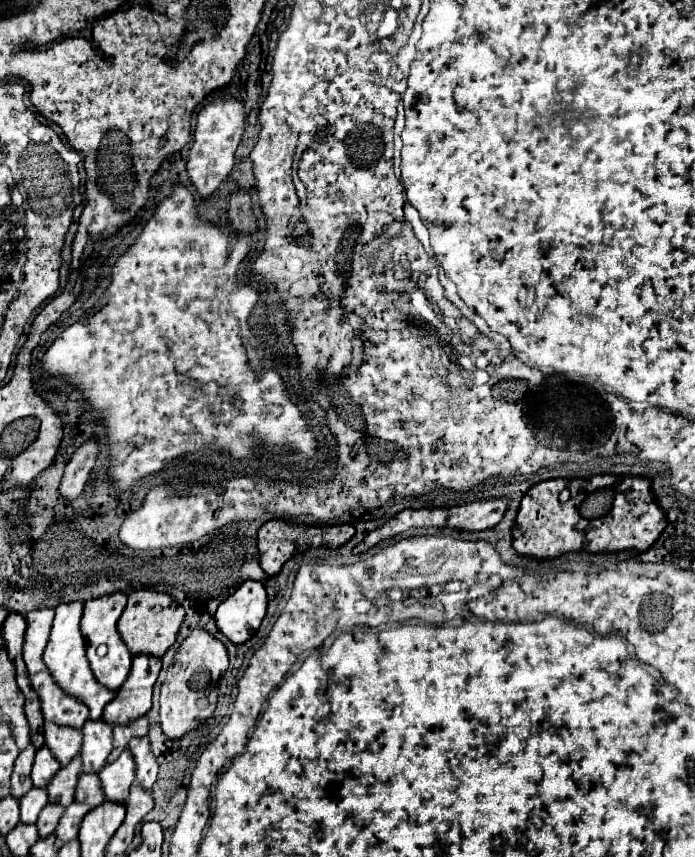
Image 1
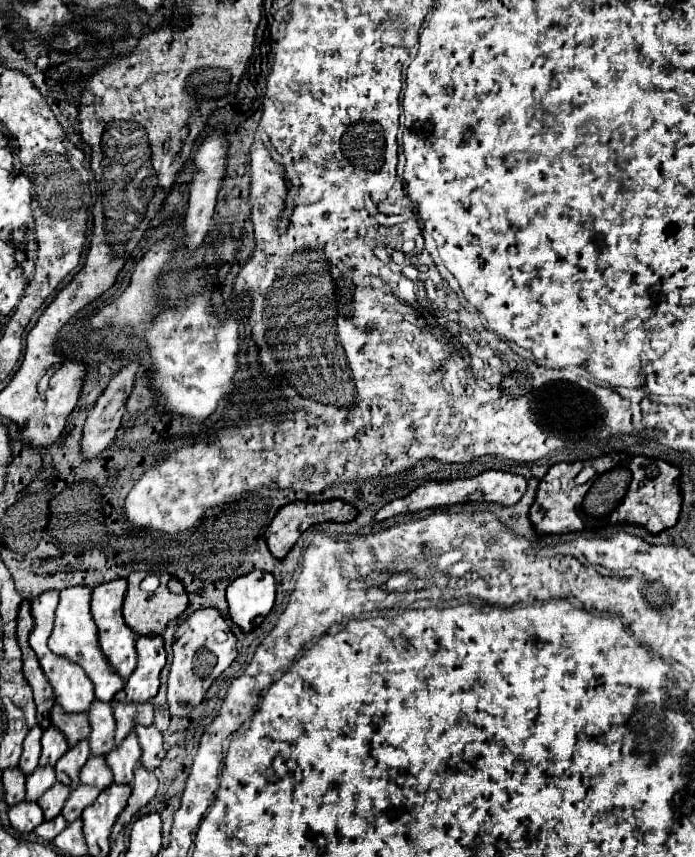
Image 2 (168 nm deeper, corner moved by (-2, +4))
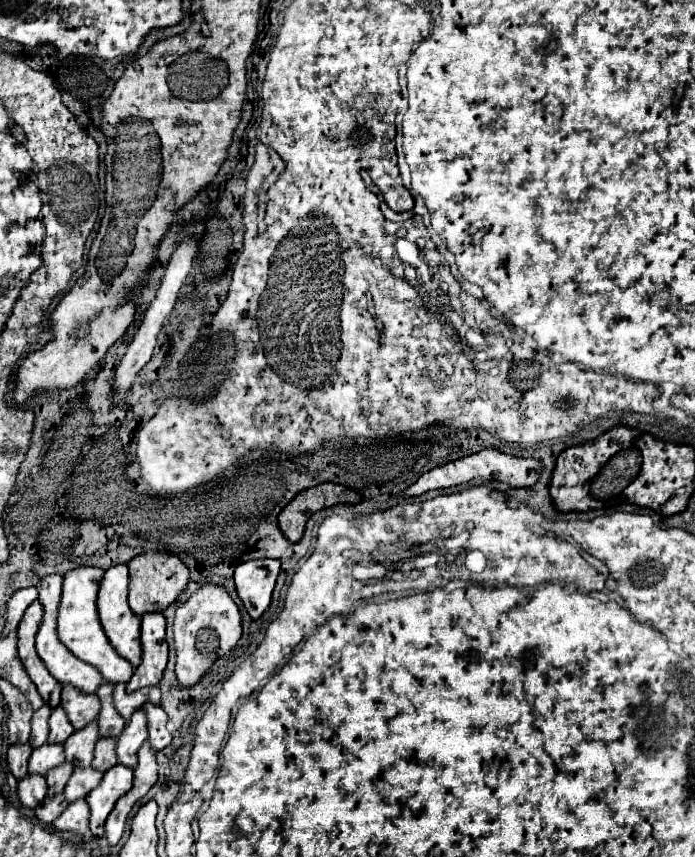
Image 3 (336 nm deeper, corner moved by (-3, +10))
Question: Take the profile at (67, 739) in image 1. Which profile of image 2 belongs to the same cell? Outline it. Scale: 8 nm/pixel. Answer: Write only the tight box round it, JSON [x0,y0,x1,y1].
[51,705,89,747]

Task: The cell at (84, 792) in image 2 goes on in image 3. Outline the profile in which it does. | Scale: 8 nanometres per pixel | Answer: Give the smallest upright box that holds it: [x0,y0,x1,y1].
[64,767,102,803]

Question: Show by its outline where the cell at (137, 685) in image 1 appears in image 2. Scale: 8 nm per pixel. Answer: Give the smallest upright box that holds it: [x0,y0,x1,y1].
[113,637,165,703]

